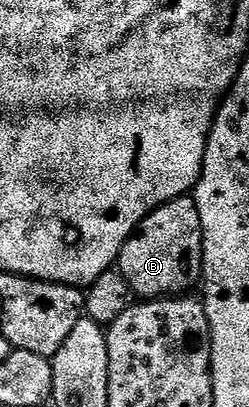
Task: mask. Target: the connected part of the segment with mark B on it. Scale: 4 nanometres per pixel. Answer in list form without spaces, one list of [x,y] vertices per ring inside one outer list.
[[[195,196],[179,197],[158,207],[126,239],[118,258],[118,271],[140,299],[179,297],[202,277],[202,223]]]

